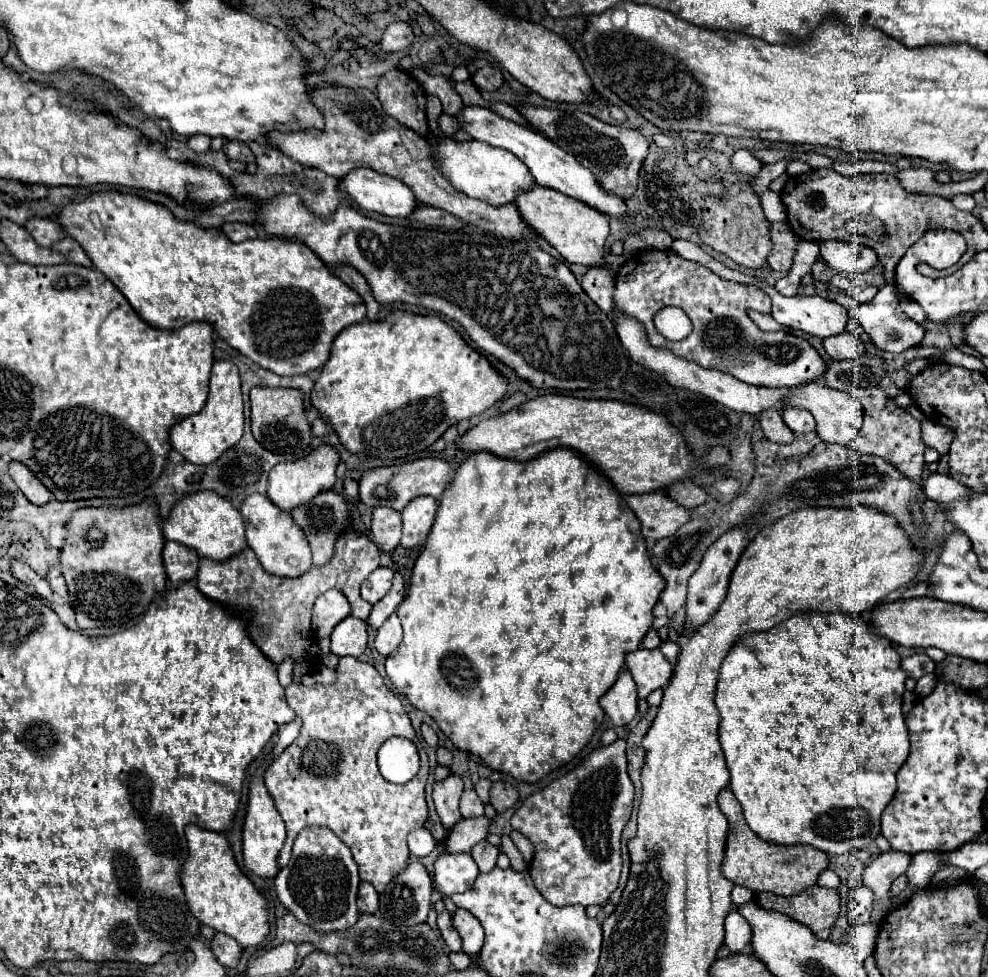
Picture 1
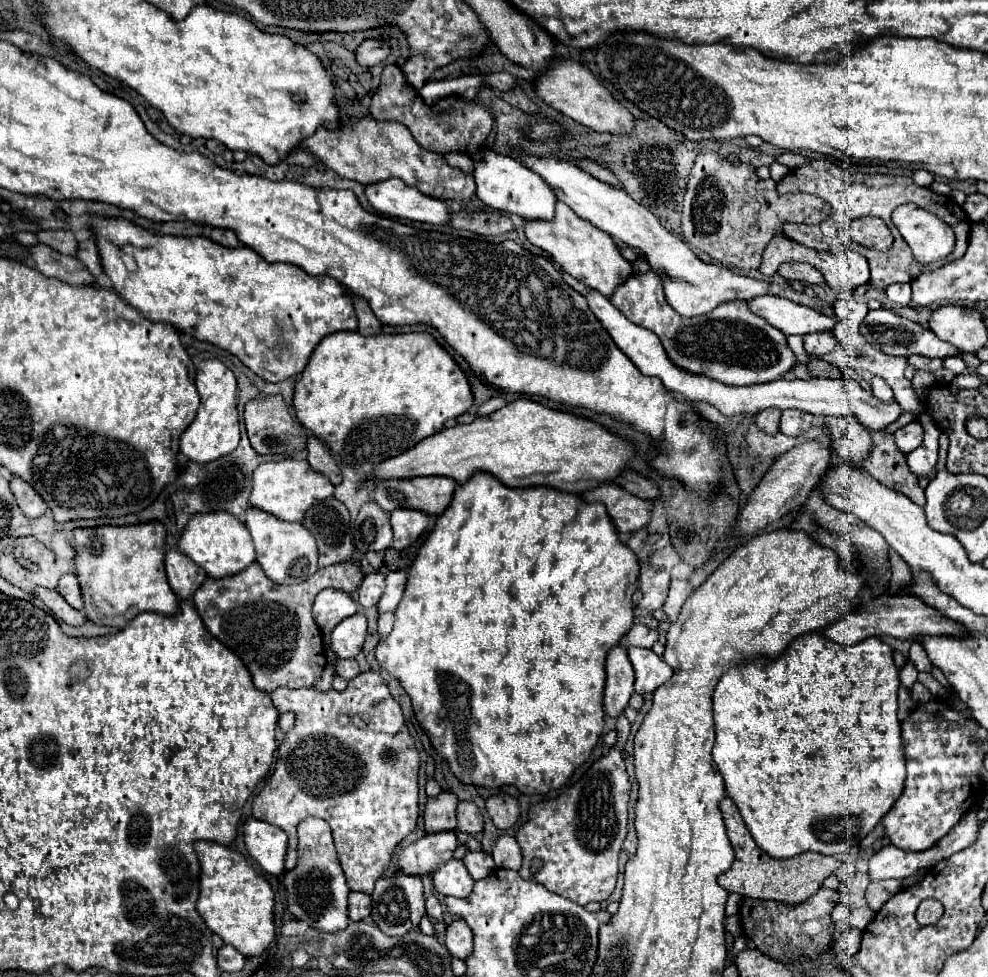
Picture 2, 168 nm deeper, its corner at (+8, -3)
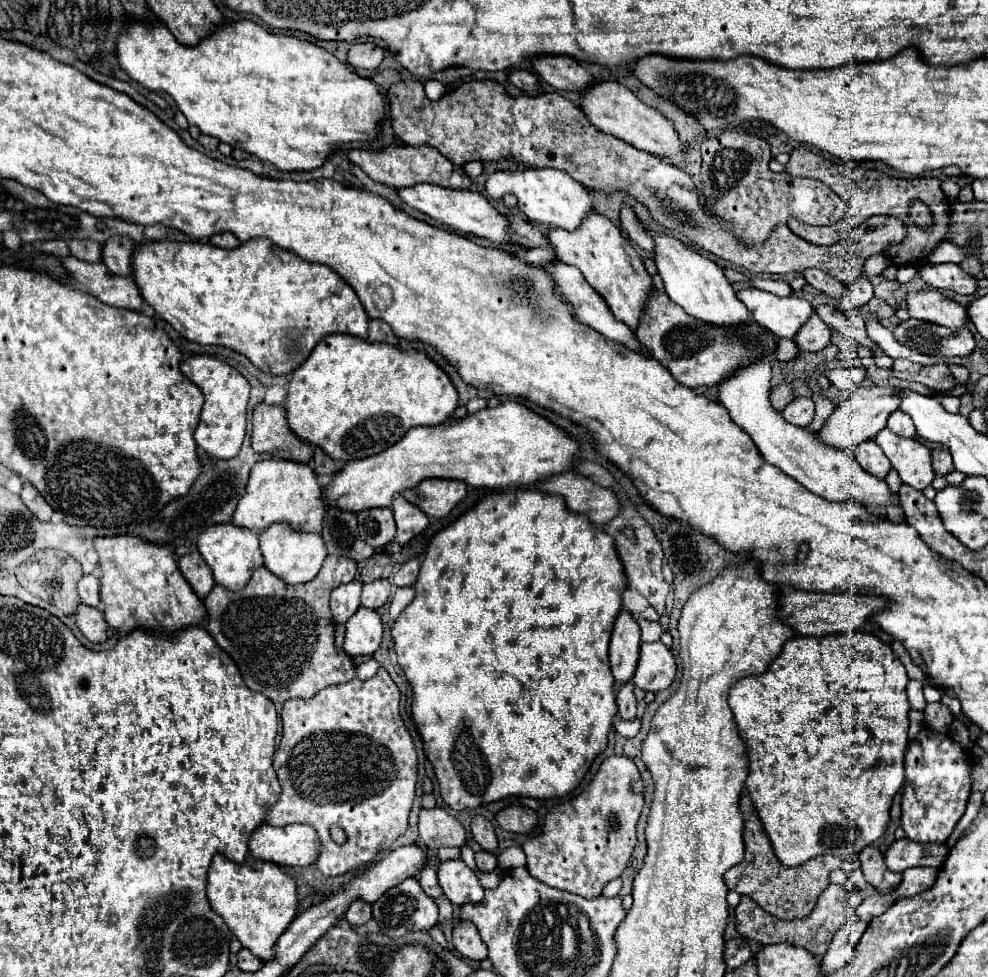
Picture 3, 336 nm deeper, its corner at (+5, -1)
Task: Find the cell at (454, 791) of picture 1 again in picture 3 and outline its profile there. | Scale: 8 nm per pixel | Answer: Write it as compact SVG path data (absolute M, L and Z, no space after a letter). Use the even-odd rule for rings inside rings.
M442 808L420 810L418 832L420 832L420 844L424 844L430 850L462 848L466 844L462 824Z

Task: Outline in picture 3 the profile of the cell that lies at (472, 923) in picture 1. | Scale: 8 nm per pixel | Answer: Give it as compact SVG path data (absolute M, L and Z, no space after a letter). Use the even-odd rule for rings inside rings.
M456 922L452 932L454 948L470 960L484 960L488 956L488 948L482 942L476 926L472 922Z

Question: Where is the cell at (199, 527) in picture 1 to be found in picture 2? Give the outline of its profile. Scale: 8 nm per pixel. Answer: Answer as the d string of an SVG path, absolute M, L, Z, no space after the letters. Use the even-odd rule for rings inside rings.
M197 512L187 520L187 526L179 538L183 554L187 554L193 562L197 562L209 576L225 576L241 572L255 560L255 550L251 542L251 534L245 524L231 516L229 512Z

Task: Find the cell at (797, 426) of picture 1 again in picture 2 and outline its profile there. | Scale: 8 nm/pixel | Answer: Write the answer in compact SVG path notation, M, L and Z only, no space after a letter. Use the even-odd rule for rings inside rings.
M787 410L781 416L781 424L779 430L785 436L801 436L803 432L807 432L813 424L813 416L803 412L803 410Z

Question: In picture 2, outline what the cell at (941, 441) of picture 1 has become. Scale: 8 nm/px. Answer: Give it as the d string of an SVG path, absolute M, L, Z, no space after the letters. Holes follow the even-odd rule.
M913 420L905 426L901 426L897 432L895 432L895 440L897 440L897 446L903 450L903 452L913 452L915 448L919 448L923 444L923 436L925 436L925 428L919 420Z

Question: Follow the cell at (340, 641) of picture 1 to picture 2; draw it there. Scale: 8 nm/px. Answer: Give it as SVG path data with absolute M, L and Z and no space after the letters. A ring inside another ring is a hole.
M353 614L343 622L339 622L333 628L333 632L323 636L323 642L339 658L355 658L363 648L365 634L367 634L367 618L363 614Z

